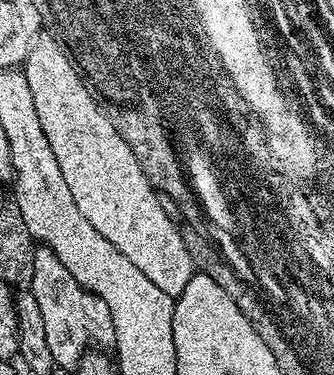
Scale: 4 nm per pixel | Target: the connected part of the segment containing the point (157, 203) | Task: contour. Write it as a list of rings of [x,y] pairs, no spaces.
[[[41,32],[36,35],[22,69],[34,95],[34,108],[38,108],[38,124],[42,124],[46,140],[50,140],[54,160],[58,160],[58,168],[62,168],[62,177],[74,196],[74,204],[78,204],[78,212],[82,212],[82,216],[86,216],[86,220],[94,224],[94,229],[102,232],[102,236],[106,236],[106,240],[110,240],[126,260],[132,261],[157,288],[162,288],[166,296],[173,300],[179,298],[182,292],[186,292],[186,284],[190,284],[194,273],[192,257],[190,252],[186,252],[180,227],[168,215],[168,207],[152,186],[152,181],[142,172],[134,152],[130,152],[130,144],[126,144],[114,124],[110,124],[100,103],[93,98],[92,91],[54,34]]]

